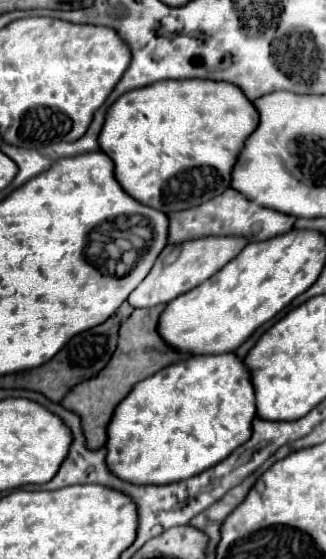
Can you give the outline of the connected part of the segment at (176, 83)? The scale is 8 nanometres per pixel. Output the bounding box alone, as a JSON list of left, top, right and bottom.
[98,80,258,214]

